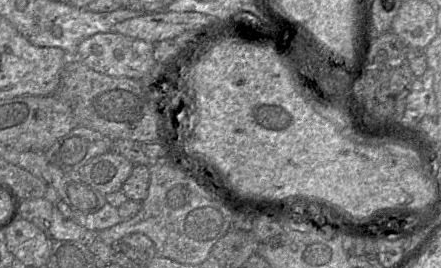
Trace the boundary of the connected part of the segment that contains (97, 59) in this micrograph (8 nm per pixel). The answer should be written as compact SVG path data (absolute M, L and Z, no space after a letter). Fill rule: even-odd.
M116 32L96 33L83 40L78 45L74 57L70 58L77 59L103 74L141 79L156 65L153 57L154 44Z

